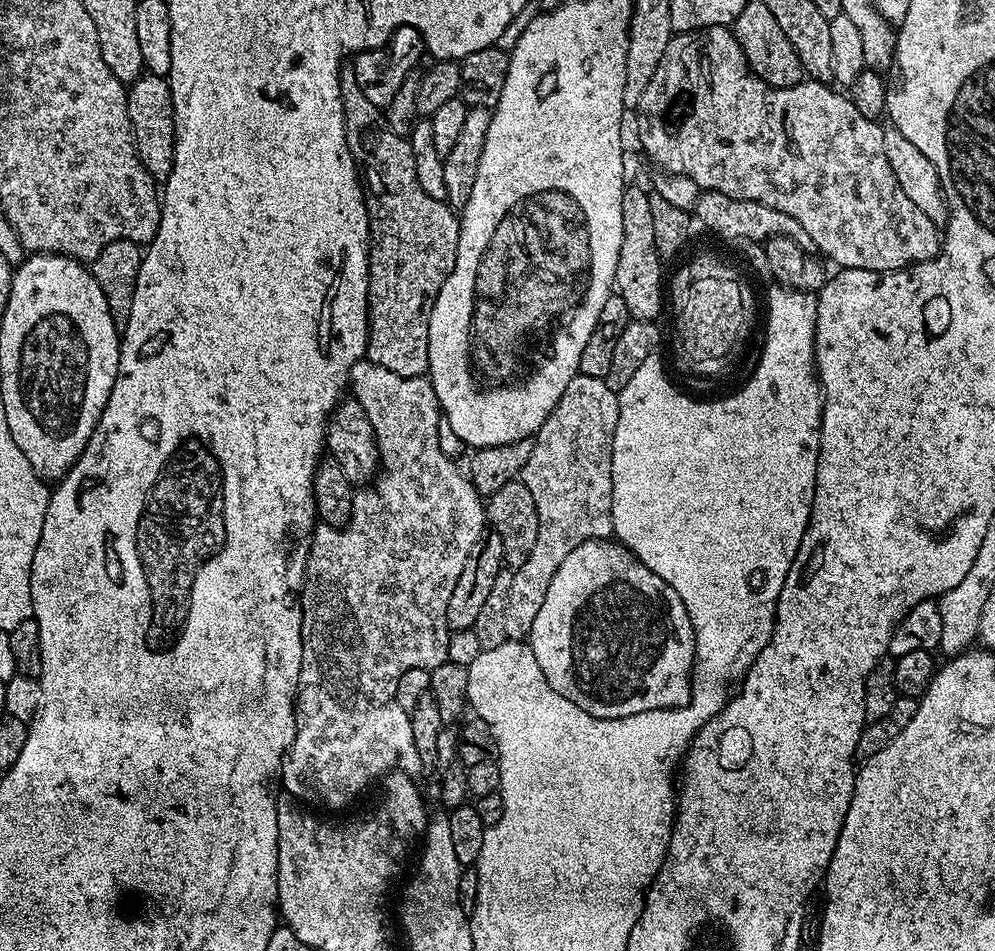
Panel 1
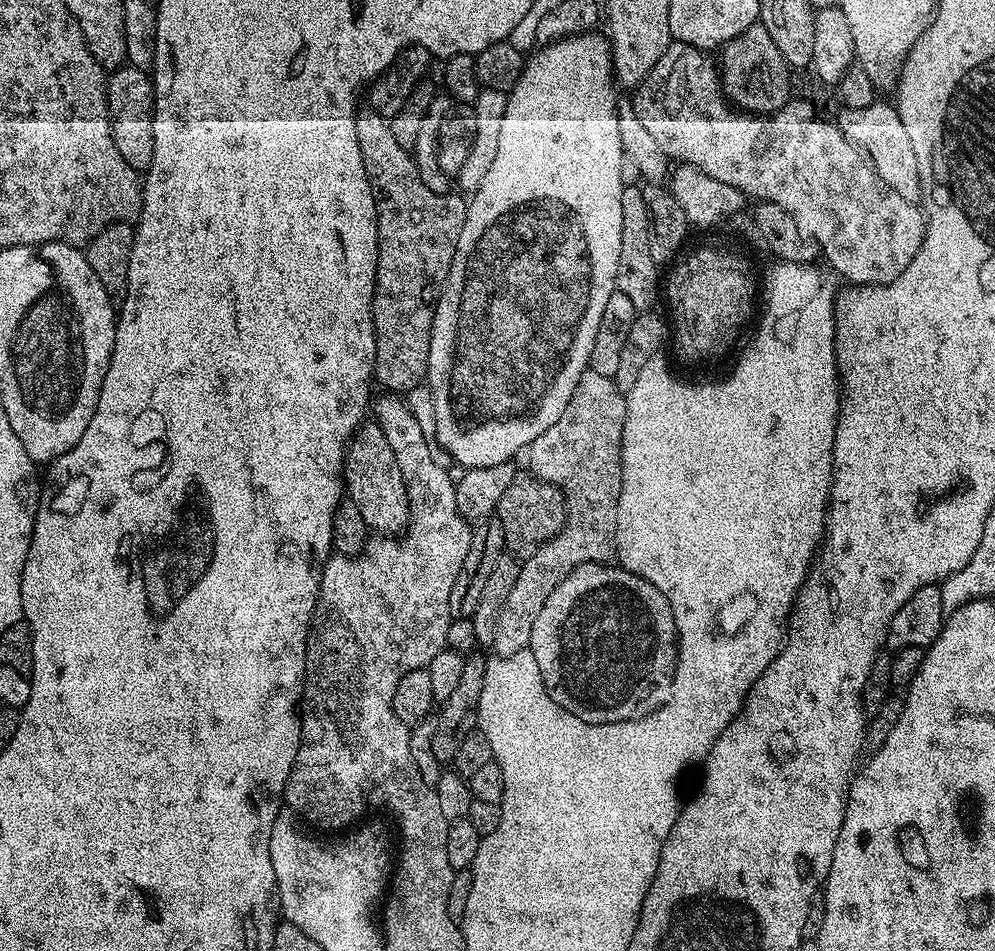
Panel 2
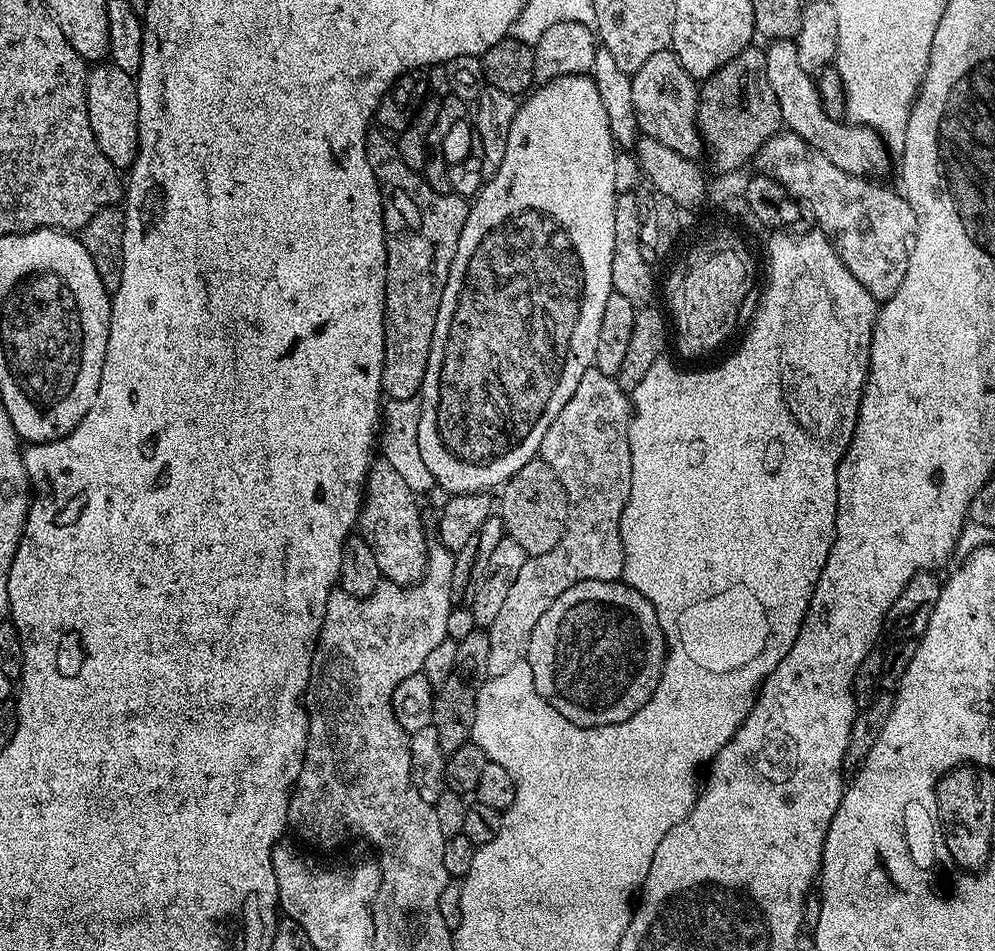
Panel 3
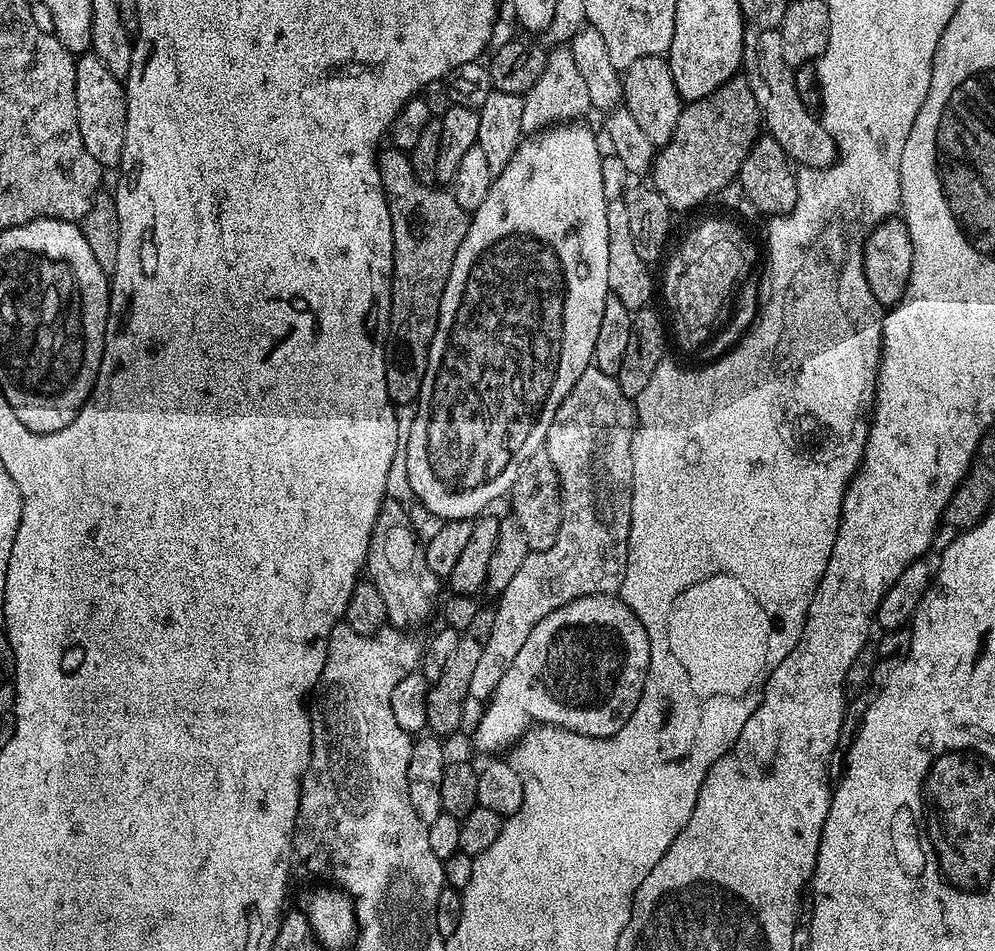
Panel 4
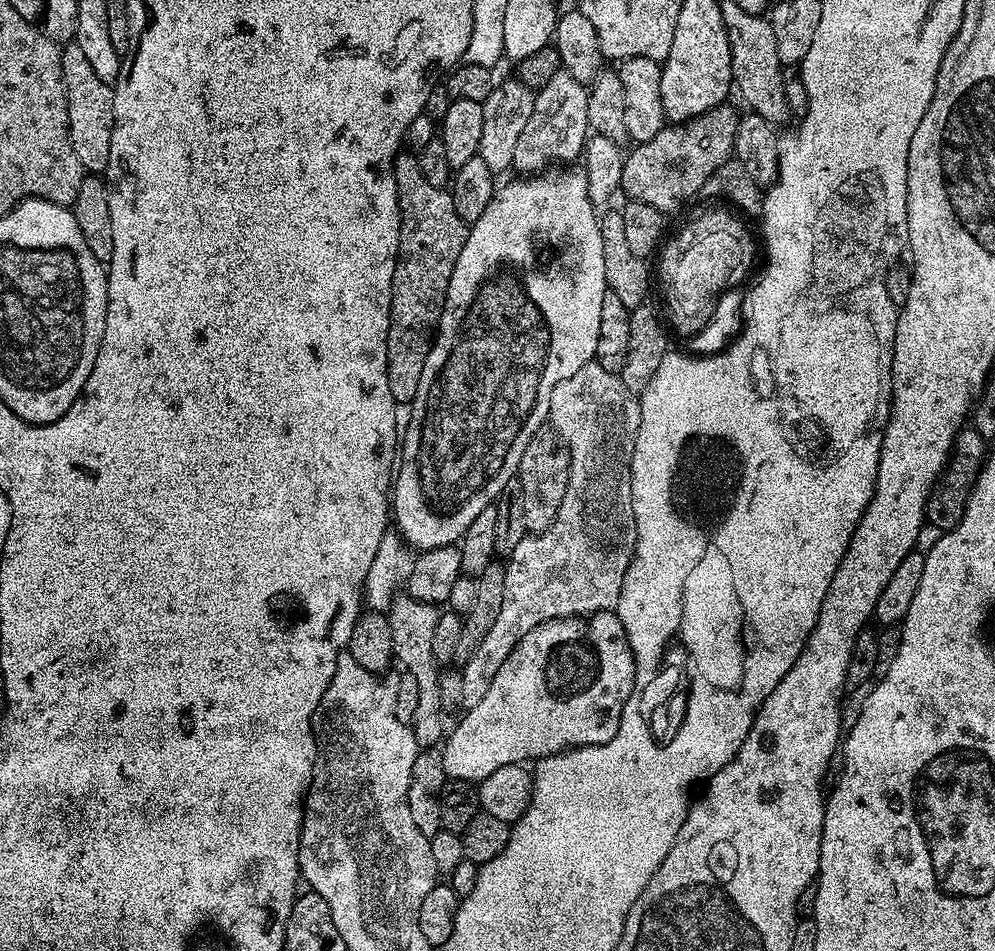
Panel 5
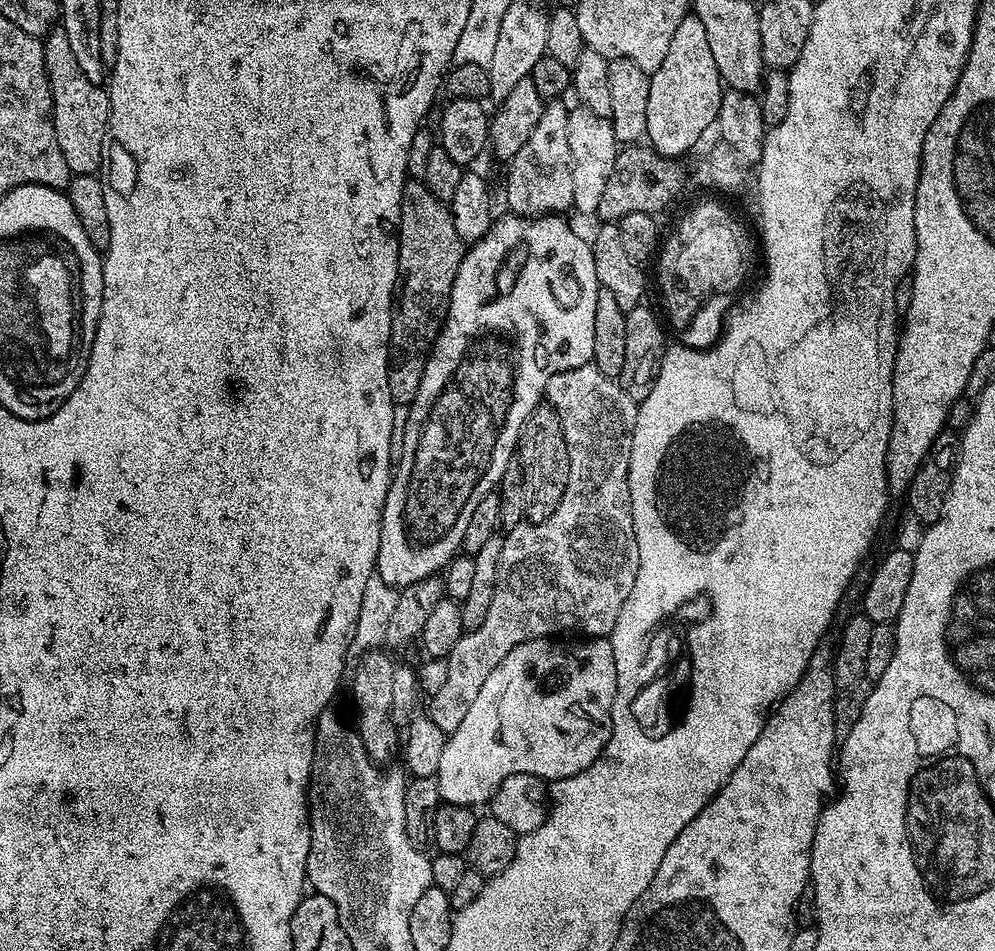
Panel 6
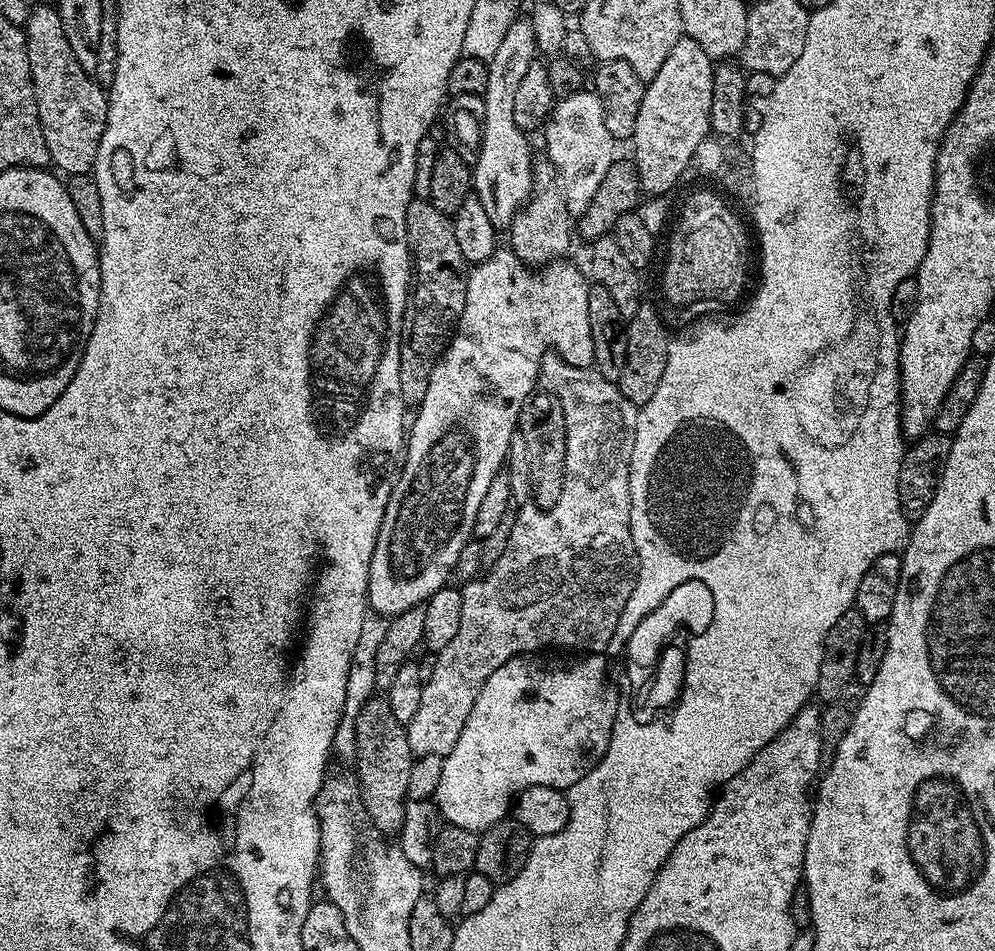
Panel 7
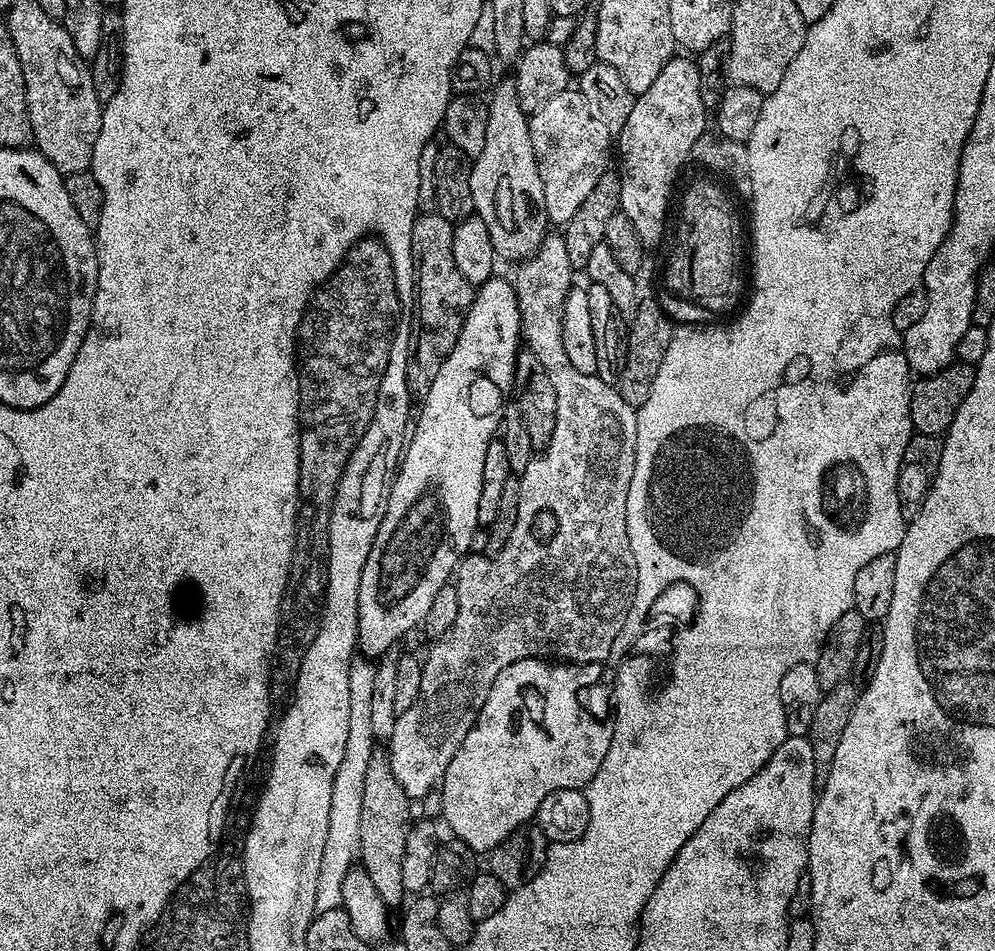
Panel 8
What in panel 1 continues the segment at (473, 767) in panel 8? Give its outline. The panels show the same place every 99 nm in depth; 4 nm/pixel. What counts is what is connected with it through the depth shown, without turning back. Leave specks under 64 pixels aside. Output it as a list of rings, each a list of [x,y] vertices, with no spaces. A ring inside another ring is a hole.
[[[615,539],[607,540],[587,540],[582,542],[566,557],[566,562],[558,566],[558,571],[554,573],[554,579],[550,582],[550,590],[546,590],[546,599],[542,601],[542,606],[538,609],[538,618],[534,618],[532,633],[528,635],[527,643],[532,645],[534,658],[538,666],[542,666],[542,674],[546,674],[546,682],[562,698],[570,698],[574,706],[586,710],[594,718],[618,718],[619,716],[629,716],[630,714],[642,714],[646,710],[658,710],[659,708],[681,708],[690,698],[692,693],[692,673],[696,663],[696,639],[690,622],[690,614],[686,614],[686,606],[682,606],[682,598],[674,594],[674,590],[654,570],[648,567],[637,558],[634,553]]]

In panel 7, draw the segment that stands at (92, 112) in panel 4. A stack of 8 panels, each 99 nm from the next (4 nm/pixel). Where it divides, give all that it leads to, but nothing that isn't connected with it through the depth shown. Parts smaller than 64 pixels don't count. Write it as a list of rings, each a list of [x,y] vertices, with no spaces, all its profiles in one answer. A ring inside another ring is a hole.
[[[37,3],[23,29],[42,138],[46,138],[52,164],[65,177],[91,173],[96,167],[102,130],[106,130],[108,97],[105,89],[80,65],[78,58],[74,58],[74,50],[70,50],[70,42],[66,42],[66,30],[62,30],[62,18],[53,5],[51,8]]]

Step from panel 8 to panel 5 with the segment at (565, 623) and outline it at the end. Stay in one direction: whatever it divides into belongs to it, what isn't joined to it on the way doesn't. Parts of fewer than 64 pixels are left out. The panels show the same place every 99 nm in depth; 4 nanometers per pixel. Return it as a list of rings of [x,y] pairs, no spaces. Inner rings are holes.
[[[561,71],[536,92],[530,122],[526,122],[514,149],[512,168],[520,174],[540,174],[555,160],[572,160],[581,155],[590,136],[587,120],[589,89],[575,80],[569,72]],[[593,362],[582,366],[582,370],[566,378],[566,382],[558,382],[558,386],[554,386],[554,394],[550,394],[548,420],[568,450],[566,494],[548,531],[524,536],[522,542],[507,553],[502,610],[481,645],[462,666],[461,672],[464,673],[460,676],[460,696],[464,699],[465,709],[482,702],[482,694],[490,690],[490,682],[494,682],[494,674],[498,674],[502,662],[510,658],[516,644],[523,636],[530,634],[534,626],[542,626],[542,622],[558,618],[593,616],[595,612],[613,611],[622,594],[626,570],[632,567],[632,557],[636,555],[632,459],[634,442],[640,429],[639,399],[626,390],[617,373],[602,370],[602,366]]]

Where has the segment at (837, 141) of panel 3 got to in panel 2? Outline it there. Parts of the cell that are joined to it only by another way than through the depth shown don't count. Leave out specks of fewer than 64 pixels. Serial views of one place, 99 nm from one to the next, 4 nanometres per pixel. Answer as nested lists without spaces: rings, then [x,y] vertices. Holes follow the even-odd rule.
[[[875,102],[865,109],[847,109],[838,119],[838,127],[855,148],[870,161],[873,170],[890,186],[902,194],[902,198],[913,202],[920,199],[920,178],[916,174],[916,159],[914,150],[910,147],[910,137],[906,135],[906,126],[902,126],[902,118],[891,103]]]

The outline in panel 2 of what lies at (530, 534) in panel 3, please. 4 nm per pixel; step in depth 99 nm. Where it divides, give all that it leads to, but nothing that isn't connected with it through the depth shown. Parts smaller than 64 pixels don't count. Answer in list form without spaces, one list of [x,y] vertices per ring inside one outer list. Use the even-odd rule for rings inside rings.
[[[517,471],[516,477],[510,486],[507,487],[505,494],[498,502],[494,515],[502,522],[502,534],[504,535],[504,547],[507,551],[520,558],[533,556],[545,542],[554,538],[564,528],[564,523],[568,517],[566,502],[562,490],[542,478],[532,475],[531,471]]]

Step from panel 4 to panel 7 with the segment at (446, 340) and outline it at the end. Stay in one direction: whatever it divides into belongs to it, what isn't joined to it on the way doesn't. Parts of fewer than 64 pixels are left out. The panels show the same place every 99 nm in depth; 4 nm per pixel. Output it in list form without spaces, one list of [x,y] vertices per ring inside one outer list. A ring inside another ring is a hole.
[[[498,250],[486,262],[475,265],[469,271],[468,285],[466,286],[466,304],[462,306],[460,320],[449,339],[444,354],[434,366],[434,374],[430,374],[430,386],[426,386],[426,398],[415,409],[416,417],[411,417],[410,427],[406,432],[406,451],[402,456],[402,463],[395,477],[392,493],[386,502],[386,510],[382,518],[382,526],[378,530],[378,538],[374,546],[374,554],[370,558],[370,574],[368,575],[368,607],[375,615],[383,618],[400,616],[404,611],[412,607],[423,605],[435,592],[449,583],[448,575],[453,575],[458,554],[462,554],[462,546],[473,539],[472,527],[474,526],[474,514],[478,514],[478,506],[482,503],[482,497],[490,486],[493,478],[505,467],[508,459],[508,447],[512,437],[517,435],[520,423],[520,411],[528,401],[538,384],[540,374],[540,360],[551,350],[555,355],[564,357],[568,364],[579,368],[591,368],[594,364],[594,342],[590,338],[590,314],[586,314],[586,294],[589,281],[585,273],[575,268],[568,262],[548,262],[539,270],[529,270],[516,257],[511,250]]]

